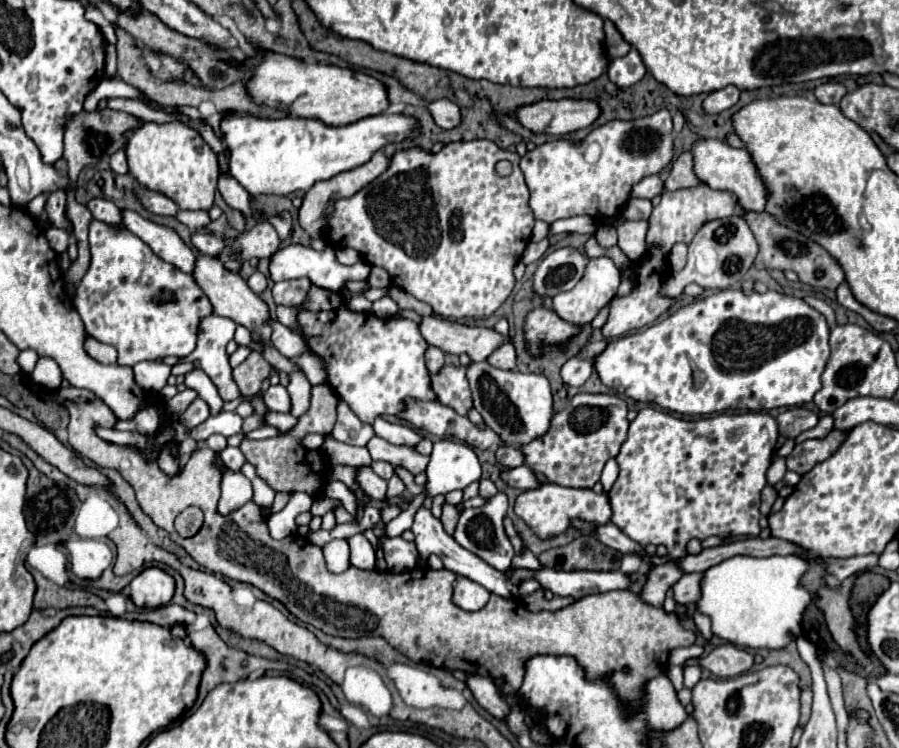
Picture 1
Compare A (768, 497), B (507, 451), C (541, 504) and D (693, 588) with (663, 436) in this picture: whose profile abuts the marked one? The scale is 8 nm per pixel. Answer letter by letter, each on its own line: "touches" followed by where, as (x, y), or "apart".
A: touches (760, 499)
B: apart
C: touches (609, 506)
D: touches (678, 579)

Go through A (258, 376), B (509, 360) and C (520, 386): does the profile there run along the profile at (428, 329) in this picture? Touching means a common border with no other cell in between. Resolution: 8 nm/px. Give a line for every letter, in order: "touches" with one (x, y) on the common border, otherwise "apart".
A: apart
B: touches (497, 346)
C: touches (479, 361)

